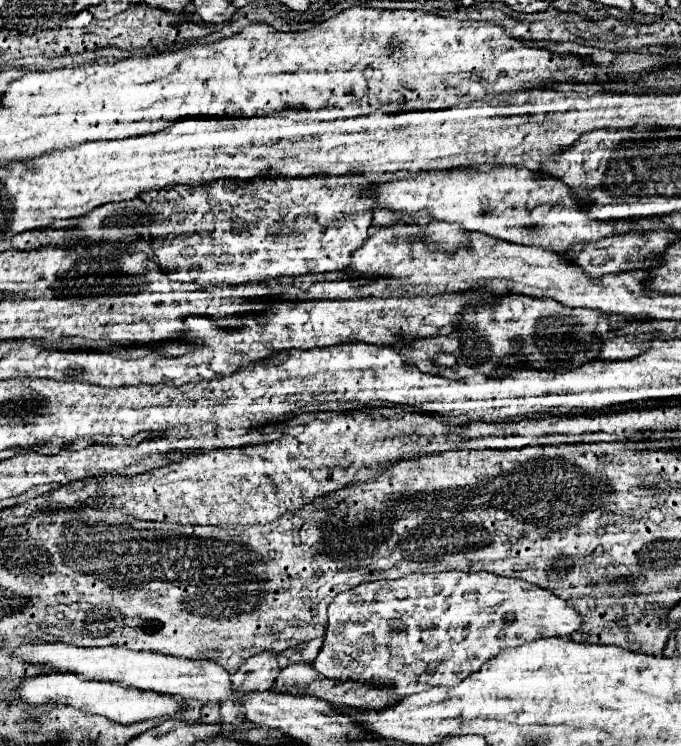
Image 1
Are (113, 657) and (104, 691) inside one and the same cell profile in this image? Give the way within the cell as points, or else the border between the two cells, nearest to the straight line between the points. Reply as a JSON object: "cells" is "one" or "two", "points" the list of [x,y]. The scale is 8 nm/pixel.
{"cells":"two","points":[[53,671],[71,672],[80,675],[82,678],[85,678],[89,681],[105,680],[118,683]]}

